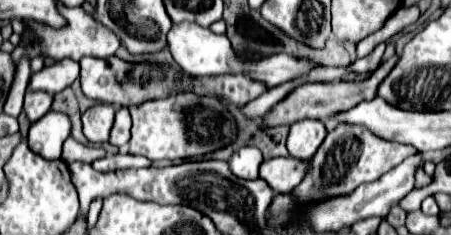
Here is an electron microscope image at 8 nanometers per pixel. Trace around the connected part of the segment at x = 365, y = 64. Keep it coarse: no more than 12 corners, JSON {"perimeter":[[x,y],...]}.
{"perimeter":[[380,43],[368,57],[356,59],[348,69],[374,71],[384,53]]}

